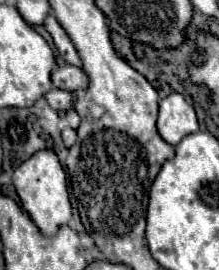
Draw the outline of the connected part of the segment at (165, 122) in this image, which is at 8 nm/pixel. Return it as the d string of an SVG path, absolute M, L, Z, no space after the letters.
M171 93L159 103L157 131L169 145L177 145L185 135L199 131L195 109L181 93Z

